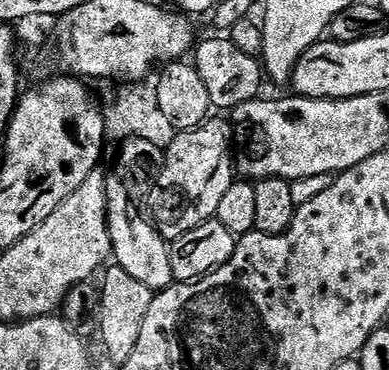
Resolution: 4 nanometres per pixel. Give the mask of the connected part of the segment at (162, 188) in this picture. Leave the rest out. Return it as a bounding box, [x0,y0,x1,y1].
[146,117,234,239]

